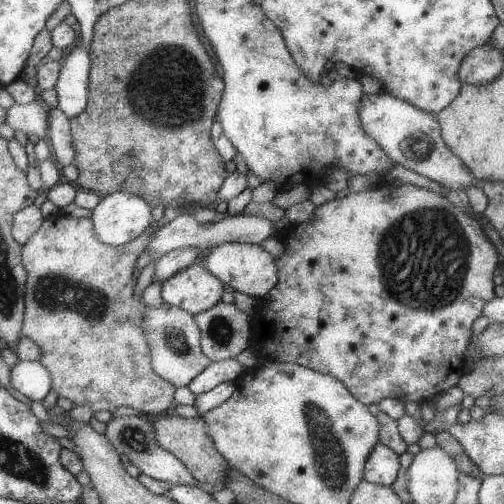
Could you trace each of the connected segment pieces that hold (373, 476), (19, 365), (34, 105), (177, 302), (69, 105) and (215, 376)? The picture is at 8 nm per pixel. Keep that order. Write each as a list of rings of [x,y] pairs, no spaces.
[[[379,441],[372,448],[372,453],[368,454],[367,462],[364,464],[364,479],[380,486],[391,487],[400,468],[399,454]]]
[[[18,360],[11,368],[10,385],[19,395],[27,396],[33,402],[42,401],[48,392],[52,390],[52,377],[50,371],[40,361]]]
[[[38,98],[29,104],[14,103],[14,106],[6,108],[4,124],[8,124],[16,132],[21,130],[28,137],[34,135],[42,139],[48,130],[48,118],[48,107]]]
[[[194,263],[188,268],[177,271],[176,274],[173,274],[163,282],[161,297],[166,304],[178,306],[179,309],[184,309],[186,312],[196,315],[218,304],[222,294],[224,294],[224,290],[226,288],[222,286],[222,281],[216,278],[216,275],[212,276],[202,264]]]
[[[82,44],[68,55],[54,89],[57,93],[57,107],[73,118],[87,108],[91,58],[89,50]]]
[[[238,360],[212,361],[187,386],[195,395],[200,395],[211,391],[215,386],[223,382],[237,383],[245,372],[247,370]]]

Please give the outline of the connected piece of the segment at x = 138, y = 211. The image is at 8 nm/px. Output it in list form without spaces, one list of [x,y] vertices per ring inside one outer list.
[[[131,192],[106,195],[90,216],[96,236],[110,246],[122,246],[138,238],[150,224],[150,205]]]

